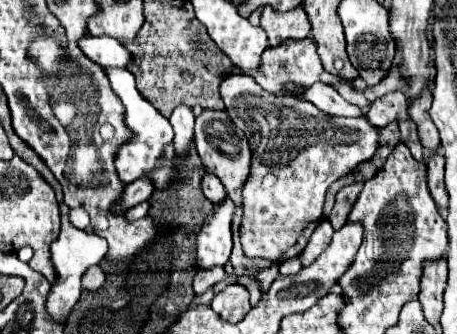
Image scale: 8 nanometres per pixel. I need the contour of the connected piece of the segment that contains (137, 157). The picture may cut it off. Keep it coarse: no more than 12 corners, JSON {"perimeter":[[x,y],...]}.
{"perimeter":[[105,68],[135,132],[117,158],[123,182],[149,176],[165,188],[177,176],[161,162],[173,130],[141,98],[129,70]]}

